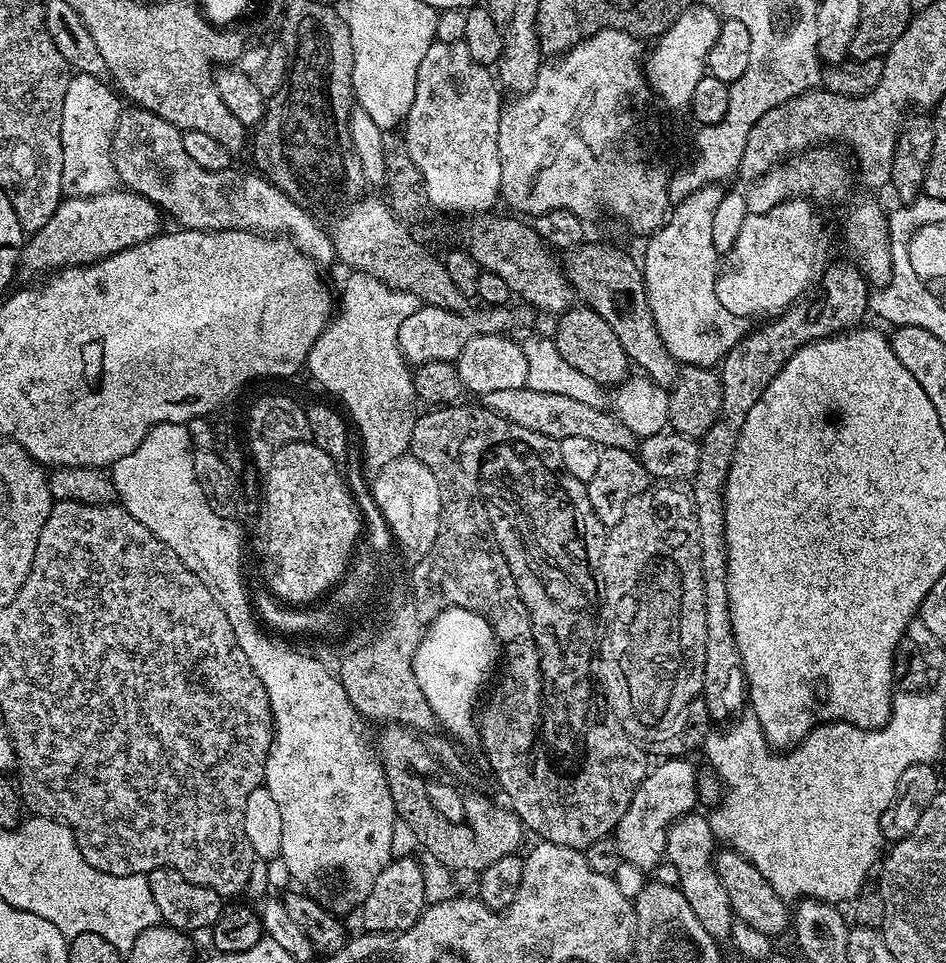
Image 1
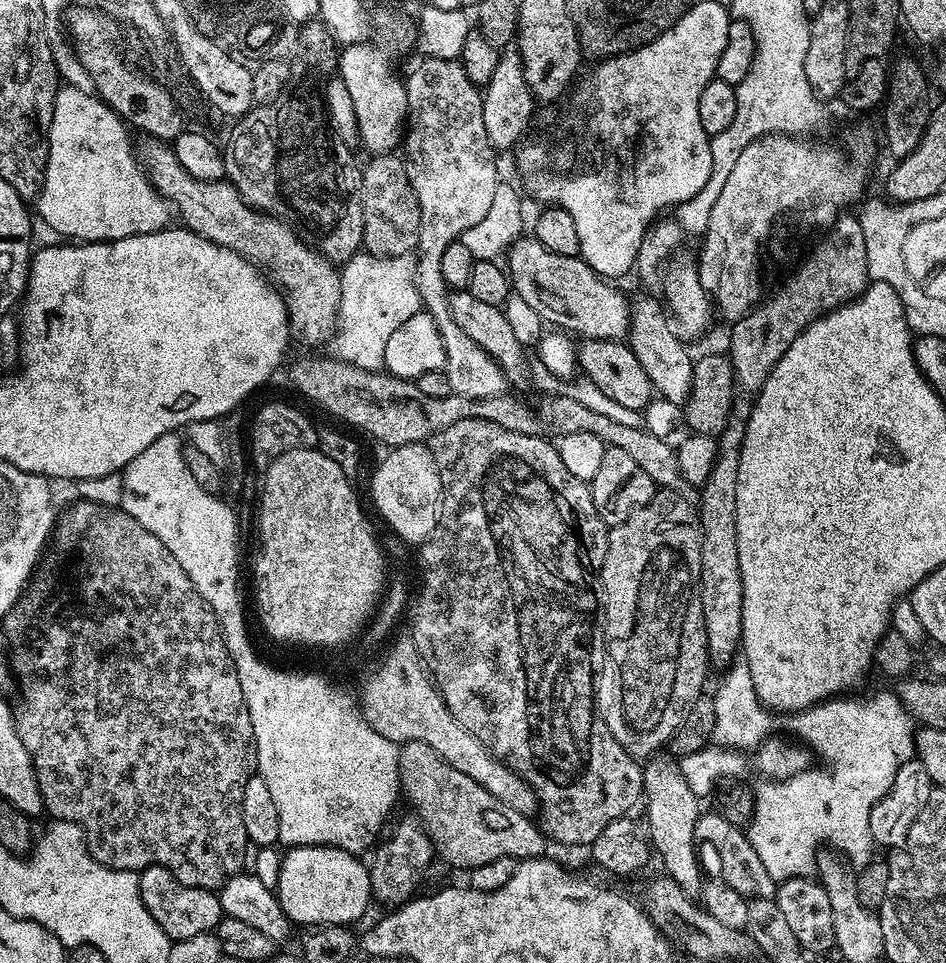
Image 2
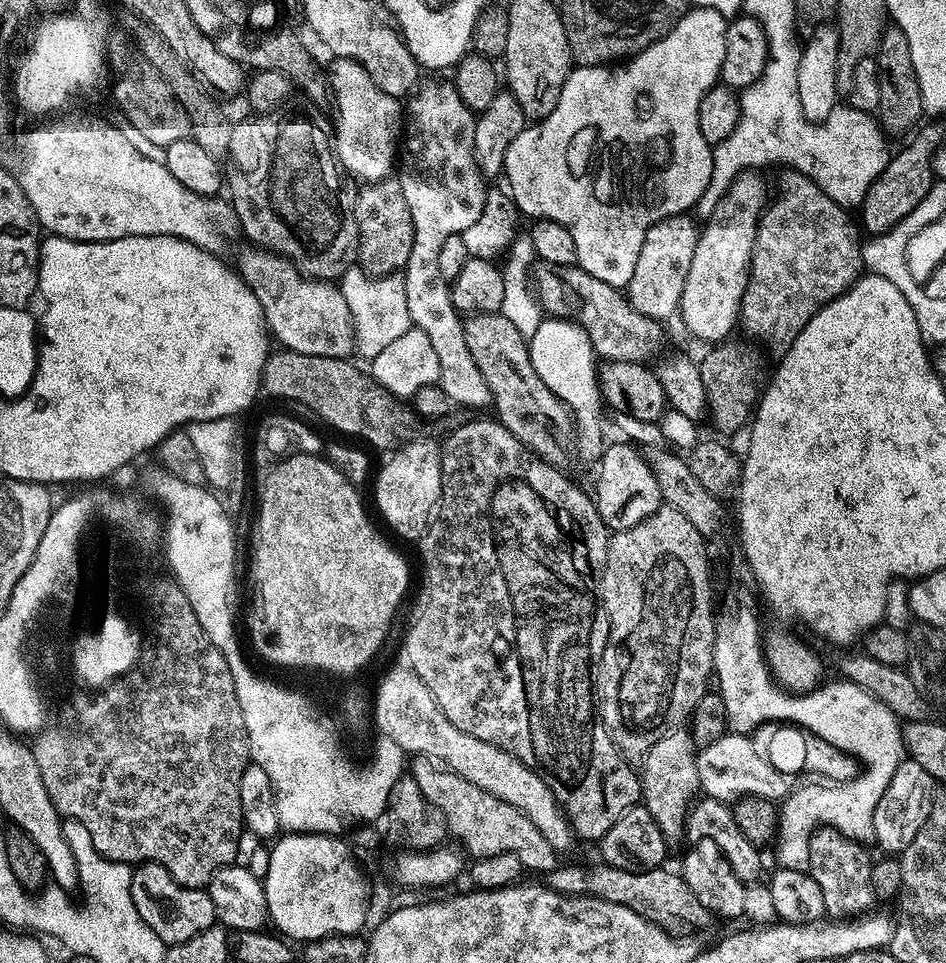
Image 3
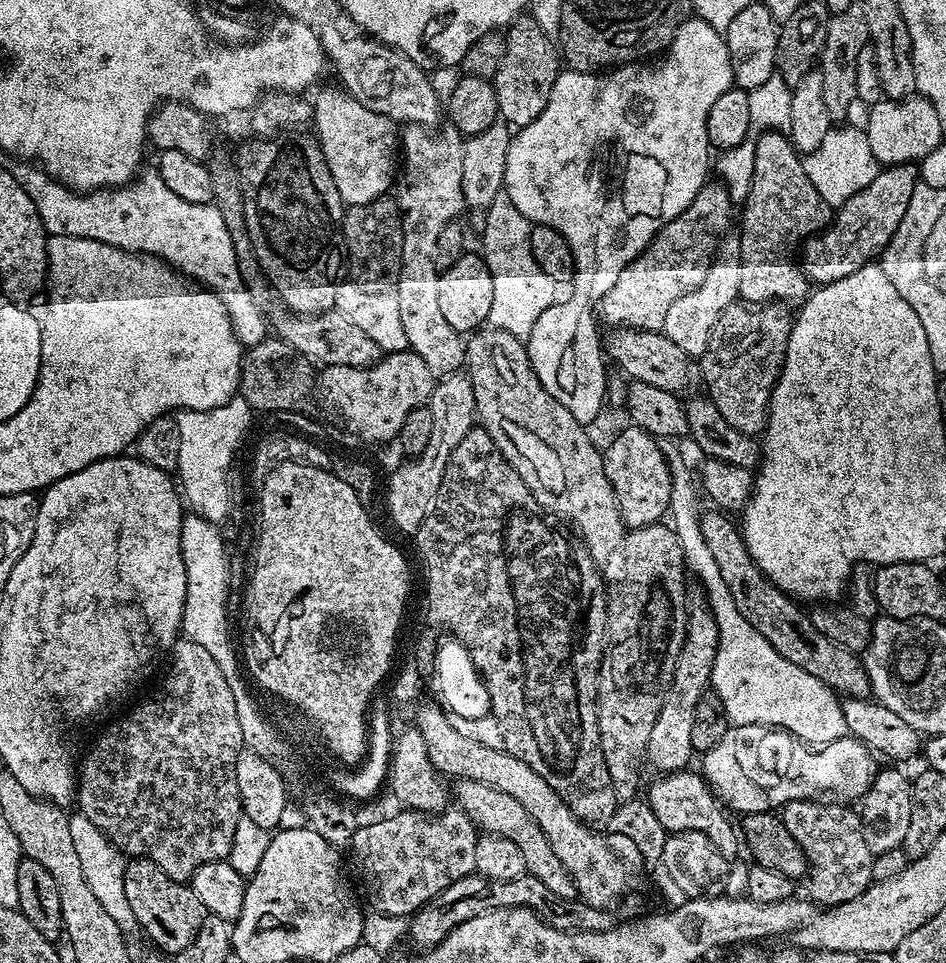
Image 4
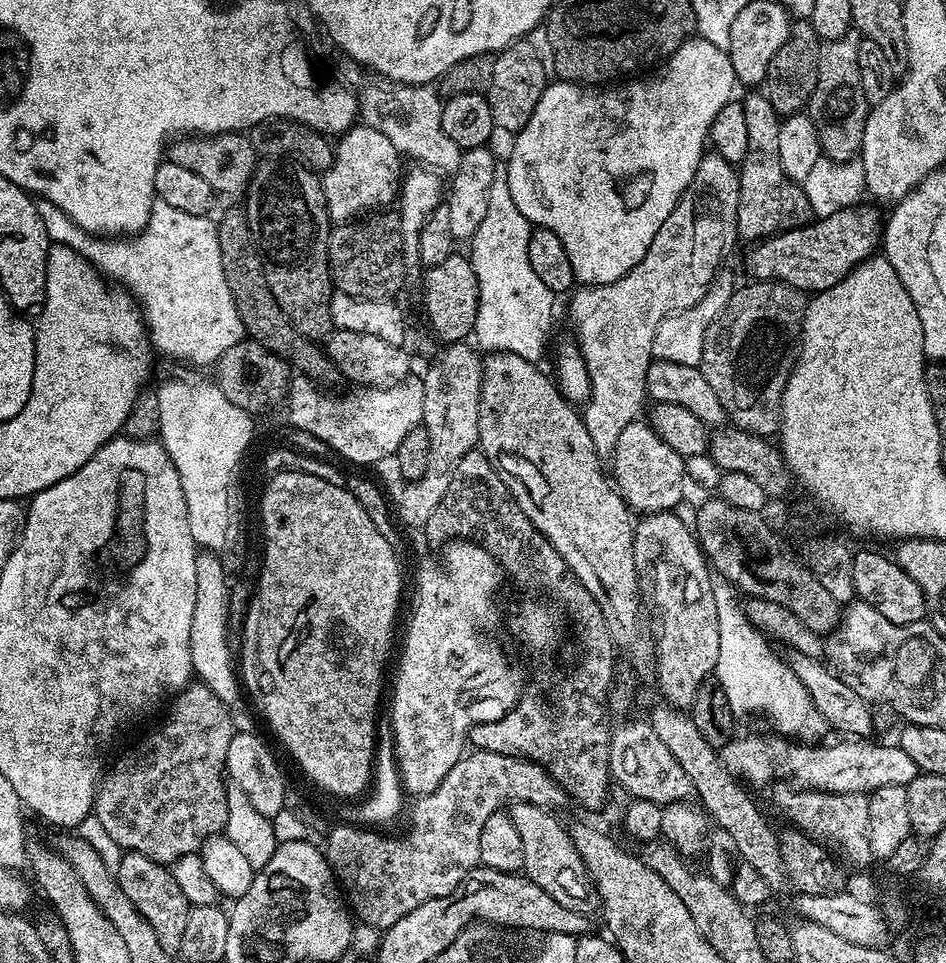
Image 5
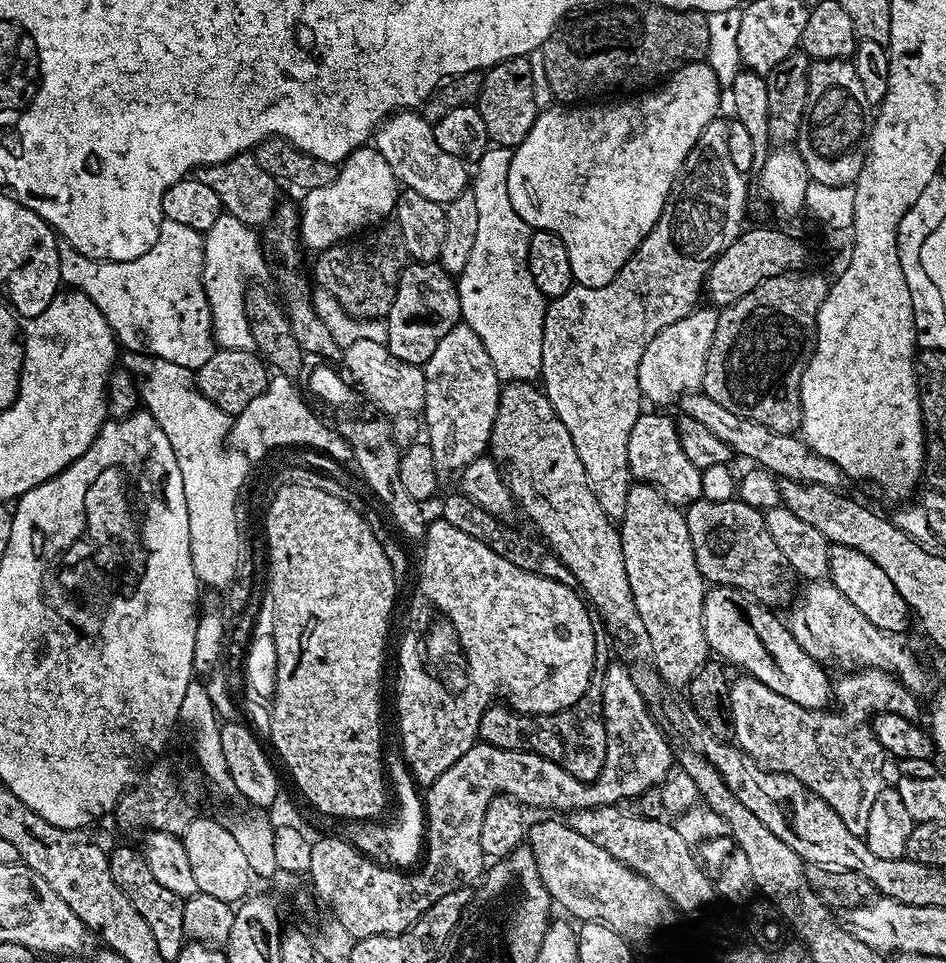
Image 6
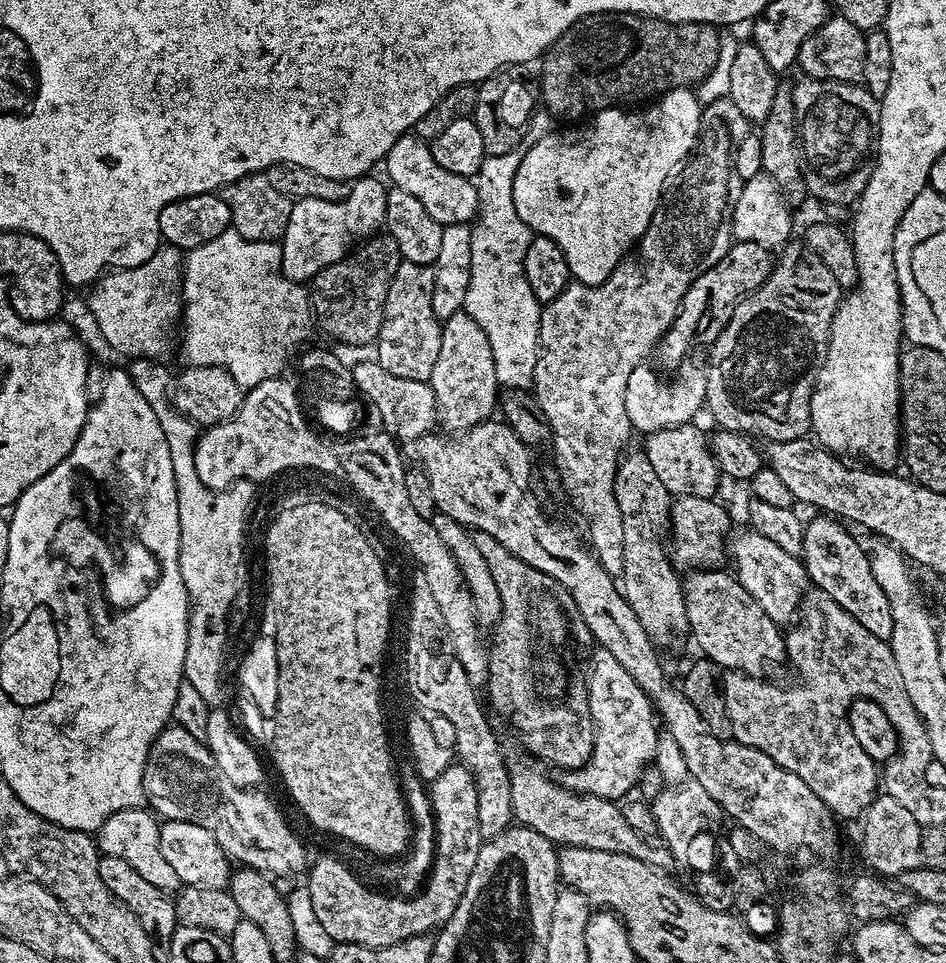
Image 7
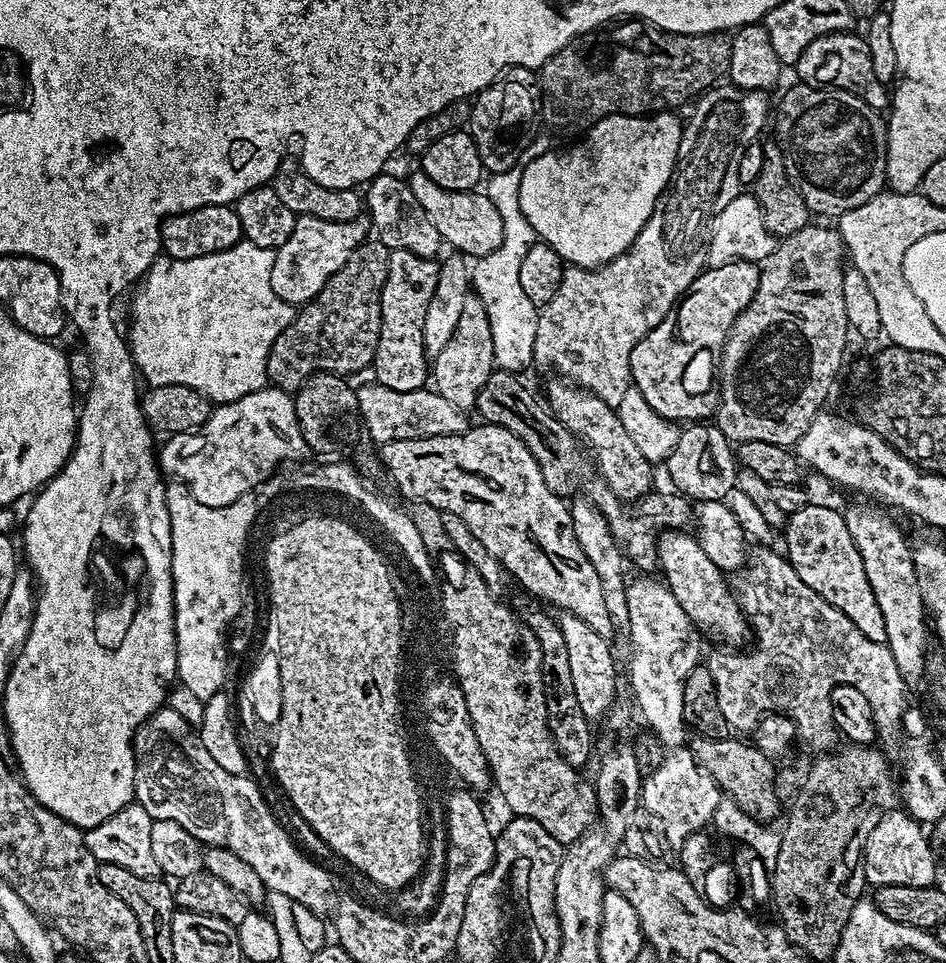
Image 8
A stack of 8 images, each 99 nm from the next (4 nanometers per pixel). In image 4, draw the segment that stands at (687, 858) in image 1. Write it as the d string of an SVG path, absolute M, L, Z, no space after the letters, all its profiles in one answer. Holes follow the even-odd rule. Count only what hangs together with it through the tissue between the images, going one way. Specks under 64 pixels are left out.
M704 606L693 607L688 617L688 639L684 641L684 649L676 662L672 686L658 714L658 722L654 722L654 730L650 730L646 760L657 768L657 773L685 771L691 765L688 763L694 759L690 742L690 729L694 726L694 706L698 706L698 698L702 698L702 694L709 691L719 641L718 622L712 617L711 611Z

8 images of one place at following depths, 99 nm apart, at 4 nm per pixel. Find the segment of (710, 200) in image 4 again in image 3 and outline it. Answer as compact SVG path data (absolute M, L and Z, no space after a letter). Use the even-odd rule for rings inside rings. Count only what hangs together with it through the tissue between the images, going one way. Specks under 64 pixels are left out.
M688 214L667 216L646 230L634 274L626 285L626 297L638 314L646 314L661 322L668 322L671 316L673 319L677 315L682 286L686 282L686 274L690 274L694 246L700 237L700 228L690 217Z

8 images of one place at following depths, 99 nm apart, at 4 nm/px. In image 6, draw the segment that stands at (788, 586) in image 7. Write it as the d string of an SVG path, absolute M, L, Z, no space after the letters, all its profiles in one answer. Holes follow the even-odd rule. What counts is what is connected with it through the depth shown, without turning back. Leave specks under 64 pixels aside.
M829 579L809 580L804 585L791 605L788 617L788 625L791 633L794 634L795 641L802 646L806 654L823 664L830 664L834 660L835 664L844 668L843 671L852 672L863 670L865 668L881 668L884 671L893 671L893 673L903 681L905 685L913 692L920 692L926 682L926 674L920 666L913 648L910 646L908 636L905 633L886 632L880 627L874 626L872 622L854 603Z

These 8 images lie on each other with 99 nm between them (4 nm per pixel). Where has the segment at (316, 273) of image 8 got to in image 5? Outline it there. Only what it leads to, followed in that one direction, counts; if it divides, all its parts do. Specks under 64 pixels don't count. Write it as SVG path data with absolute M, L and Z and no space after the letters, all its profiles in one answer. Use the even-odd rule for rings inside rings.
M363 122L349 128L335 141L332 164L322 176L329 221L347 222L391 205L388 203L397 199L402 183L400 163L400 153L382 130L374 130Z

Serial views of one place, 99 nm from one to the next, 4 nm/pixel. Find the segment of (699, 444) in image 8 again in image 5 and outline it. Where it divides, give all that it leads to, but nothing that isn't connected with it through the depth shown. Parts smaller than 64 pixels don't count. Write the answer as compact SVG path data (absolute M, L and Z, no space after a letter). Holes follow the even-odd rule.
M640 418L632 420L630 426L618 434L610 463L614 487L633 513L651 514L679 509L680 499L684 496L684 484L686 485L686 460L670 450L666 442L662 442L651 424Z

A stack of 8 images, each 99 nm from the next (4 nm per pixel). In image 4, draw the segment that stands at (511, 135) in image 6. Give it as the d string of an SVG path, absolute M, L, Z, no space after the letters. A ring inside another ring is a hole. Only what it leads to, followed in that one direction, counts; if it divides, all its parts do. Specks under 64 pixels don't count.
M531 18L513 20L504 37L502 66L498 66L494 77L499 119L516 130L530 126L530 122L534 122L534 118L546 110L546 102L550 102L550 90L554 90L554 82L560 77L561 71L562 60L557 45L542 32L535 21Z

